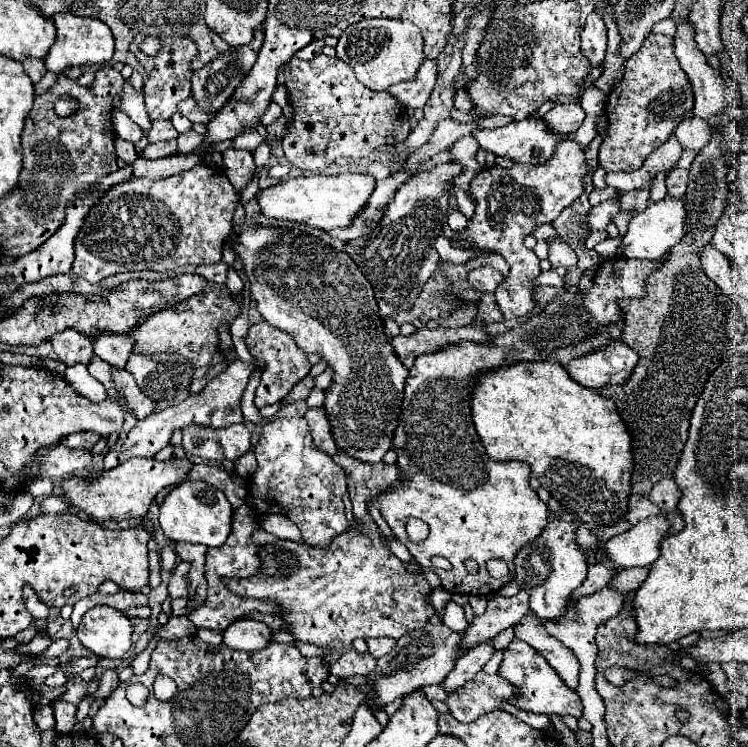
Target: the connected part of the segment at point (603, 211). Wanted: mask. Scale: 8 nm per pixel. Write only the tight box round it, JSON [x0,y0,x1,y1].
[586,201,620,231]

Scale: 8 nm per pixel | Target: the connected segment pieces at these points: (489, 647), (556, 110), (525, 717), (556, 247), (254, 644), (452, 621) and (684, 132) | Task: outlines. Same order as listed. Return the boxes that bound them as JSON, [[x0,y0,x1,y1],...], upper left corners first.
[[442,639,494,693],[544,103,586,135],[500,702,553,731],[548,237,578,267],[222,619,272,651],[442,601,466,629],[674,117,712,153]]

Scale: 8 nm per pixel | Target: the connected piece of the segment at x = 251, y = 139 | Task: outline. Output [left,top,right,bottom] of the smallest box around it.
[234,129,262,151]

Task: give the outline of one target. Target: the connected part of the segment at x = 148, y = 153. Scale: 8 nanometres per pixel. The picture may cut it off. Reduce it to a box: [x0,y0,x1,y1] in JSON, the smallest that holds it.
[140,141,176,159]

